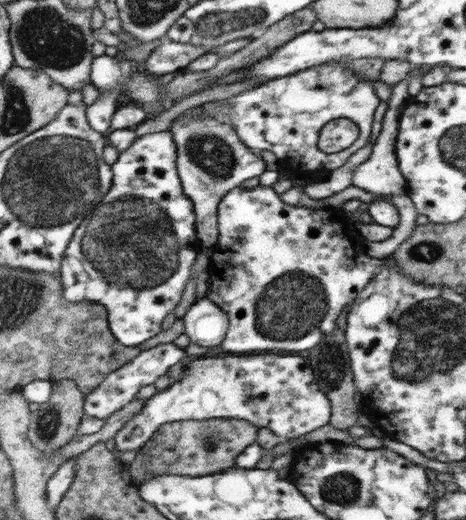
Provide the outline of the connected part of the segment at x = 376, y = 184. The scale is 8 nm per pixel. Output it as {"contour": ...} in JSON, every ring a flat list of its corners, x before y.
{"contour":[[414,66,406,79,399,81,398,84,391,87,391,94,387,100,388,107,383,113,378,136,371,147,367,160,360,163,359,166,356,166,351,171,350,186,360,188,366,192,376,193,376,195,402,195,406,193,405,181,402,179,403,177,398,169,397,159,393,152,397,130,397,117,402,113,402,108,406,104,404,101,408,97,406,92,408,81,414,75,418,75,419,73,424,74,426,71,428,71,427,67]]}

